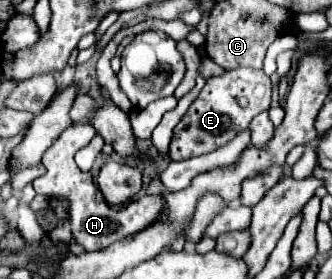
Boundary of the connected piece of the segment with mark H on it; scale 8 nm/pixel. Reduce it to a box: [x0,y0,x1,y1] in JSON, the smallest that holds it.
[32,123,164,251]

